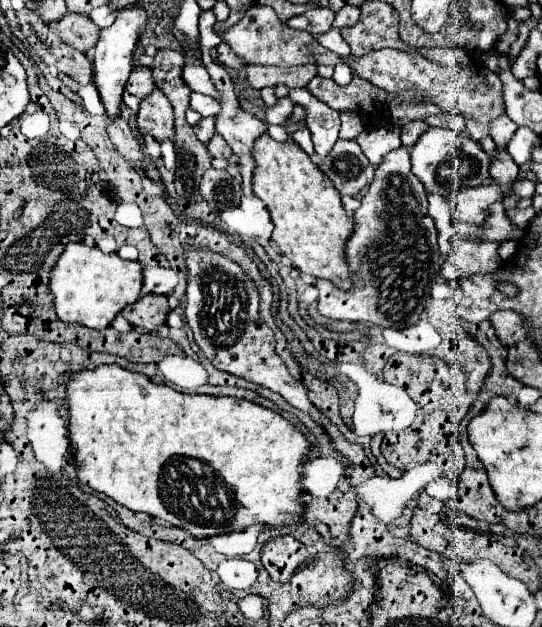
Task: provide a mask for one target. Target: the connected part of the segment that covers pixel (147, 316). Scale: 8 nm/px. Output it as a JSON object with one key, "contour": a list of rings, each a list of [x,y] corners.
{"contour":[[[148,294],[148,296],[142,296],[138,302],[134,302],[132,306],[128,306],[122,312],[122,316],[132,326],[140,326],[150,332],[158,332],[158,328],[166,324],[168,312],[170,312],[170,308],[168,308],[166,296]]]}

